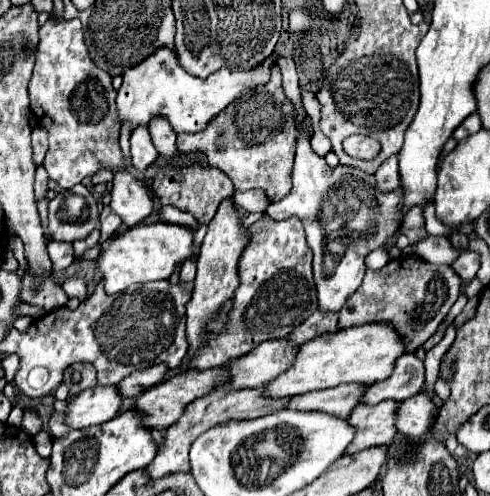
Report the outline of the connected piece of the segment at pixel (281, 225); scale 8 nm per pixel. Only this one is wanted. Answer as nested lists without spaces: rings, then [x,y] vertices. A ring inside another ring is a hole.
[[[262,218],[252,224],[250,242],[240,258],[240,286],[234,294],[234,310],[226,334],[210,334],[208,348],[190,362],[188,368],[214,368],[240,358],[262,344],[266,338],[288,336],[310,314],[318,310],[318,296],[312,278],[312,250],[306,244],[304,228],[298,218]]]

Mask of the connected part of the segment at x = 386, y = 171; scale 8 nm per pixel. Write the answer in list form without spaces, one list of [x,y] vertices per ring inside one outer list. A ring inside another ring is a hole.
[[[396,154],[390,156],[376,172],[376,182],[378,182],[378,188],[382,192],[388,192],[388,190],[394,190],[394,188],[400,188],[400,178],[398,178],[398,158]]]

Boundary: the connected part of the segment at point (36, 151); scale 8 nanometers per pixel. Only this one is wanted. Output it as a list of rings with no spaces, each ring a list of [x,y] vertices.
[[[37,127],[31,133],[31,145],[33,147],[33,161],[35,165],[41,165],[48,150],[48,131],[44,127]]]

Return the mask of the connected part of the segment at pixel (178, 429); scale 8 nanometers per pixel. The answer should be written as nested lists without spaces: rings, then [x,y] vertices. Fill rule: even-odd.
[[[226,384],[226,386],[220,386],[218,390],[212,390],[210,394],[202,396],[196,402],[192,402],[190,406],[186,406],[184,416],[168,428],[168,432],[164,436],[164,446],[160,446],[156,458],[148,466],[148,474],[152,478],[160,478],[160,476],[166,476],[172,472],[188,472],[190,470],[188,450],[202,432],[206,432],[208,428],[222,424],[230,418],[258,418],[262,414],[274,412],[274,410],[286,406],[286,402],[290,402],[290,398],[262,398],[262,386],[236,390],[232,384]]]

